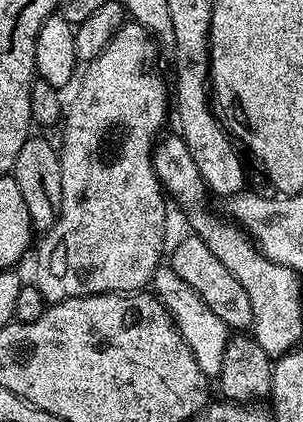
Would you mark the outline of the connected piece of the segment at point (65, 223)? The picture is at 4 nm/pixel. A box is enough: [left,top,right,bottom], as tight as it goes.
[34,22,170,305]

